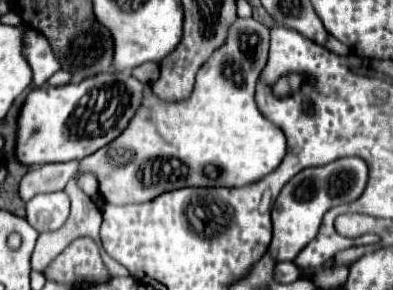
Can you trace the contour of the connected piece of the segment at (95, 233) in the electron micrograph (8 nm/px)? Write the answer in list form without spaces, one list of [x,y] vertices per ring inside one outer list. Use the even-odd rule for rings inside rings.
[[[235,18],[227,40],[199,68],[189,98],[167,102],[151,90],[143,92],[141,106],[127,128],[93,156],[79,162],[77,176],[63,188],[71,200],[71,214],[61,230],[39,234],[31,268],[41,272],[75,238],[91,236],[99,242],[101,220],[89,220],[89,200],[77,186],[77,178],[91,172],[99,182],[99,194],[111,204],[141,204],[163,192],[185,186],[245,186],[281,164],[285,134],[265,120],[255,106],[255,82],[269,52],[269,28],[253,18]]]

